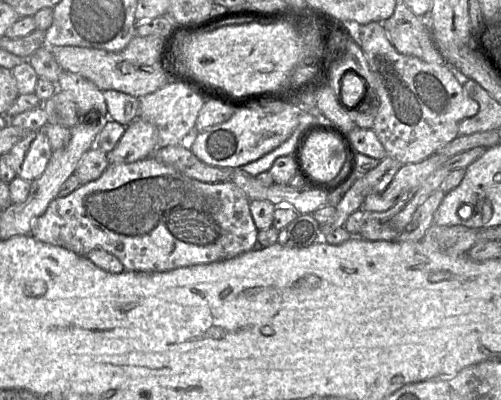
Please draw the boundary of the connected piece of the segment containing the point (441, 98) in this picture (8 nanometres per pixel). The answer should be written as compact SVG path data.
M379 22L352 27L376 80L371 96L372 104L377 102L372 130L387 156L403 165L418 163L458 137L459 123L476 115L479 105L466 94L452 68L399 53Z

